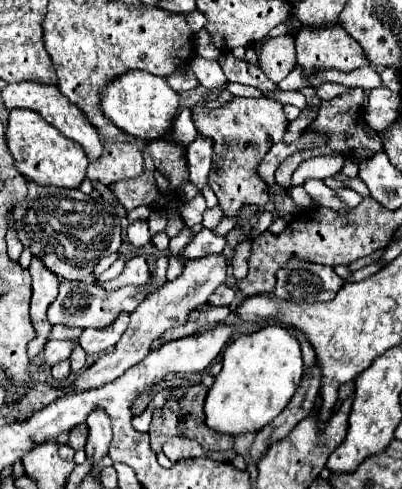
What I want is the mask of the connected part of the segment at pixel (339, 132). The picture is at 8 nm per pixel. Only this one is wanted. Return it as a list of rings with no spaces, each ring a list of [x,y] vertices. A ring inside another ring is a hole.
[[[355,87],[351,89],[351,93],[347,95],[336,96],[335,99],[329,99],[329,101],[321,101],[319,105],[319,111],[317,111],[317,125],[327,129],[329,131],[329,143],[325,147],[319,147],[319,149],[313,149],[313,151],[305,151],[305,153],[297,153],[289,159],[285,159],[281,163],[281,167],[277,169],[275,177],[277,177],[277,185],[281,185],[283,189],[291,189],[291,175],[293,171],[297,169],[297,165],[303,161],[303,159],[309,159],[309,157],[317,157],[317,155],[343,155],[345,159],[351,157],[351,153],[355,153],[357,149],[365,149],[369,155],[375,155],[383,149],[383,141],[381,141],[381,135],[375,133],[373,129],[369,129],[363,119],[361,119],[361,109],[359,105],[363,105],[365,101],[365,91]],[[361,119],[361,123],[359,123]]]

